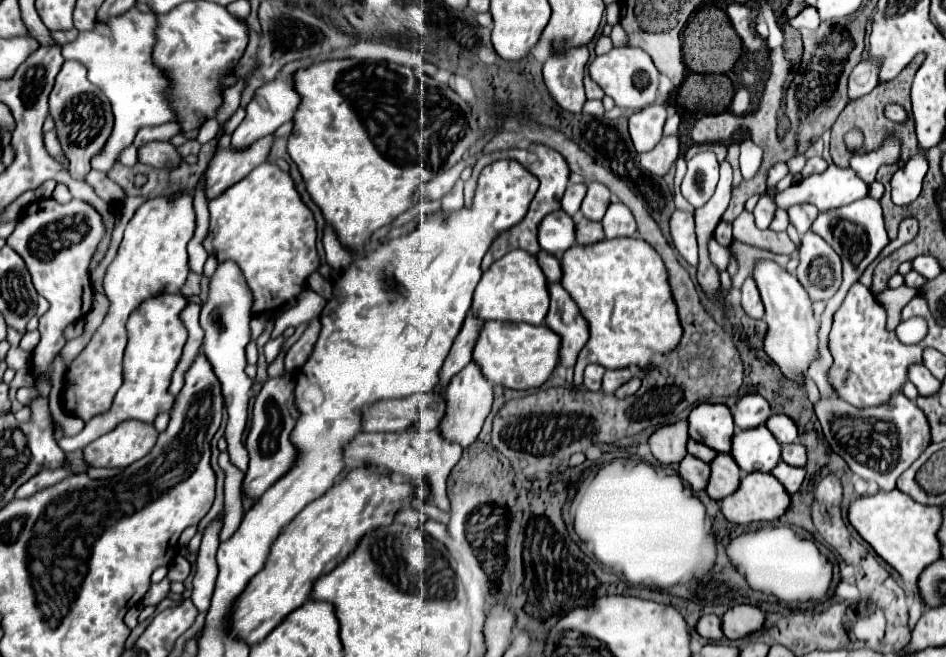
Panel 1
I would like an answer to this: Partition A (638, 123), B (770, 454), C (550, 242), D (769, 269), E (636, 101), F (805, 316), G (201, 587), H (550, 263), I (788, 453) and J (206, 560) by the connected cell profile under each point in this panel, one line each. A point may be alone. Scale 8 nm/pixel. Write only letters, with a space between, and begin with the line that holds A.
A
B
C
D F
E
G J
H
I

